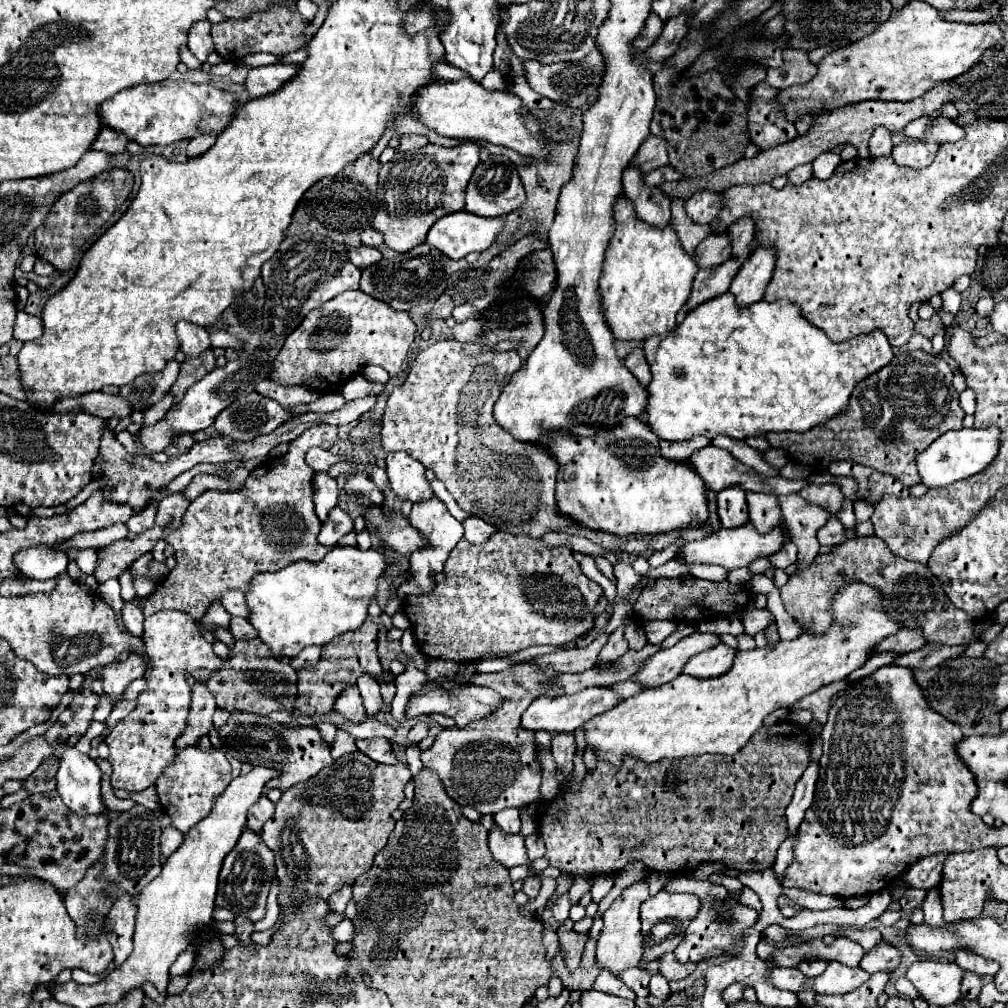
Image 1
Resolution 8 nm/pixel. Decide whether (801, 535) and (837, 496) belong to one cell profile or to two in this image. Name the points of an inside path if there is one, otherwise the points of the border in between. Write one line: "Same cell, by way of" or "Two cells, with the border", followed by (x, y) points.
Two cells, with the border (799, 493), (808, 503), (817, 505), (819, 508), (827, 511), (831, 518)

